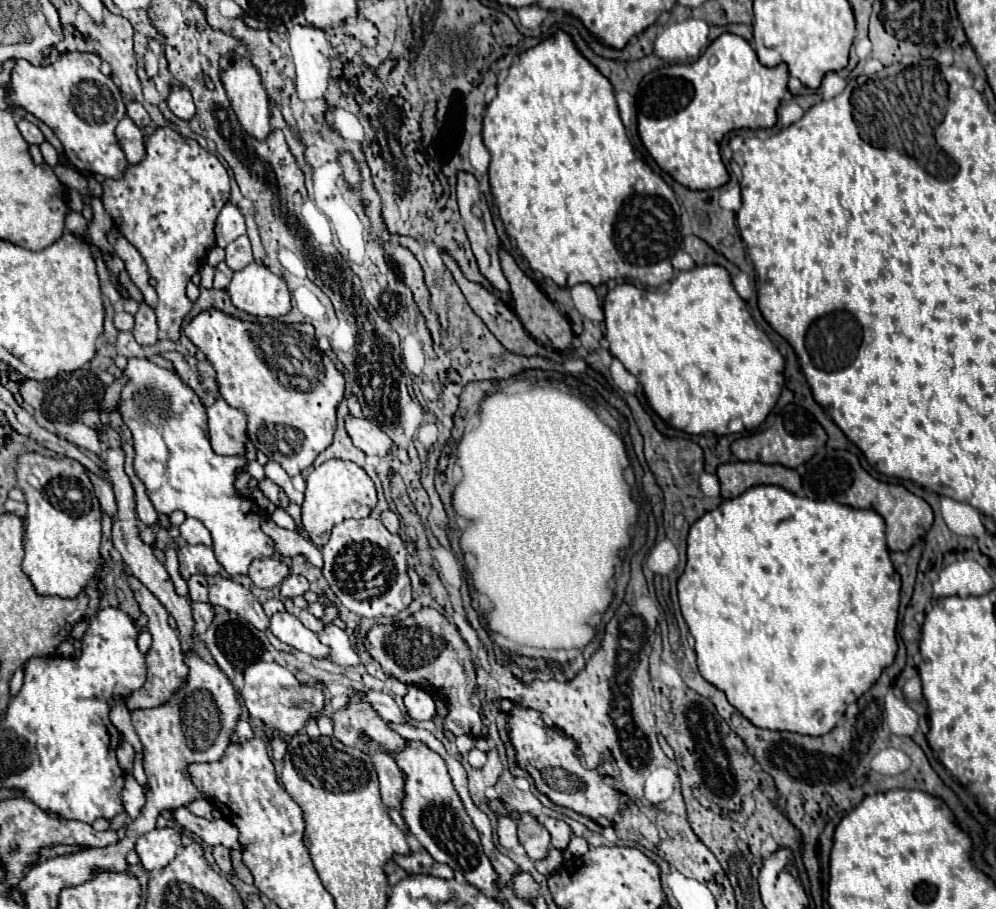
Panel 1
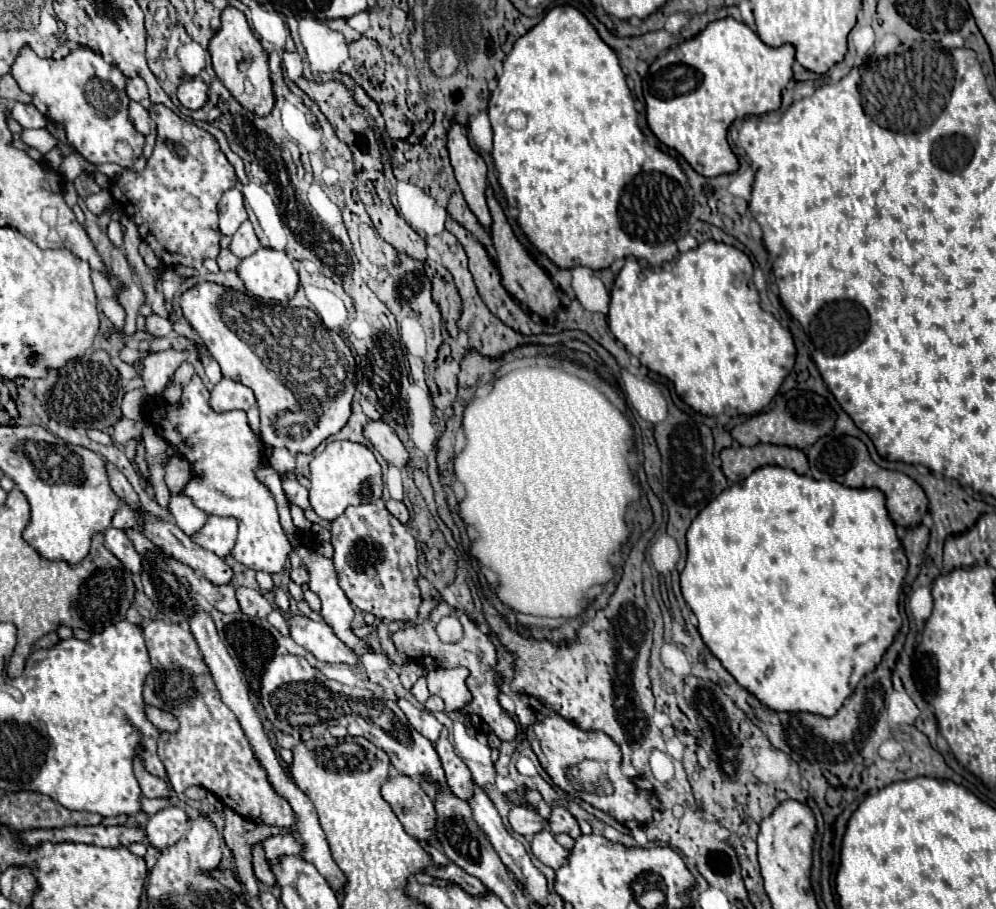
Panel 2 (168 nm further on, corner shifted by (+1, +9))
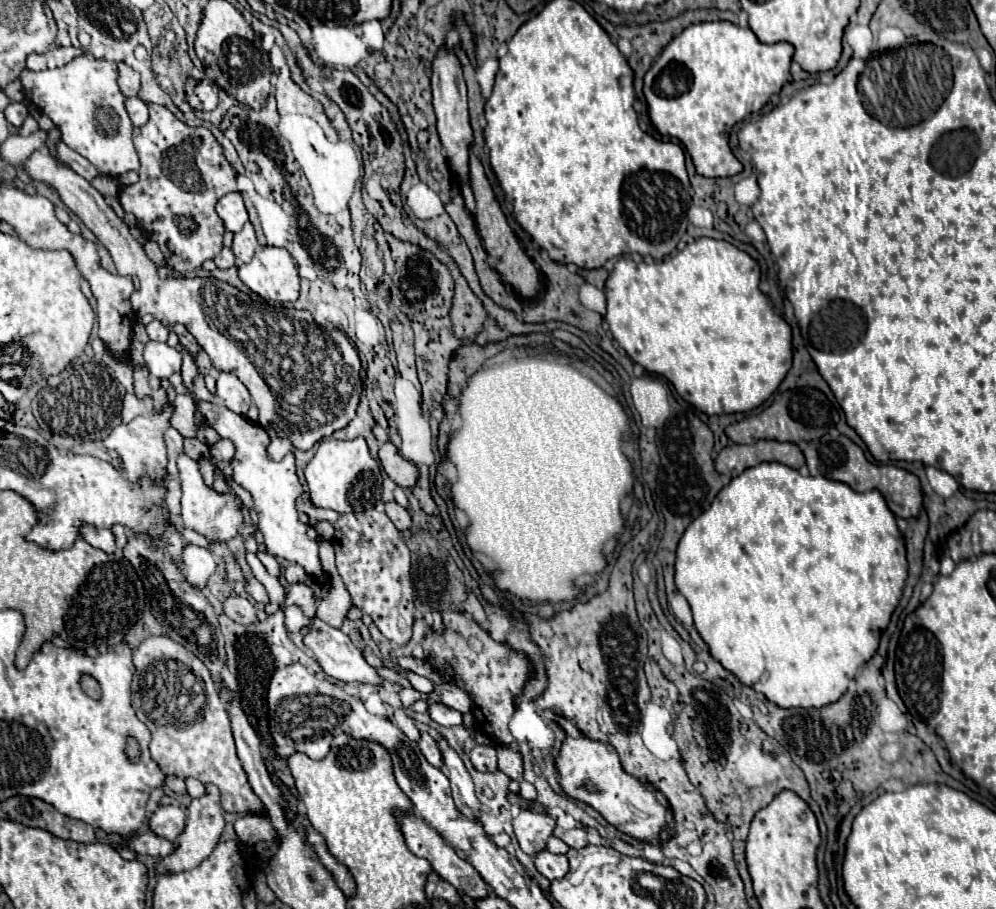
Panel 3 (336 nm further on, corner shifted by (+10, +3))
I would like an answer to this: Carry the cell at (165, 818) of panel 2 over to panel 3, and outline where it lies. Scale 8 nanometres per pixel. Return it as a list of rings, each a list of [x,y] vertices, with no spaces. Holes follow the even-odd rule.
[[[160,806],[152,816],[150,816],[150,828],[154,834],[164,836],[168,840],[178,838],[184,832],[186,826],[186,810],[182,806]]]

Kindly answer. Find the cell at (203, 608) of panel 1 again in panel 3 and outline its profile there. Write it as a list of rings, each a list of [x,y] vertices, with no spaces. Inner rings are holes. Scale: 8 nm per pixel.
[[[230,596],[230,598],[224,602],[224,612],[226,612],[228,616],[232,616],[232,620],[236,620],[238,624],[258,622],[254,604],[252,604],[250,600],[246,600],[246,598],[240,598],[240,596]]]

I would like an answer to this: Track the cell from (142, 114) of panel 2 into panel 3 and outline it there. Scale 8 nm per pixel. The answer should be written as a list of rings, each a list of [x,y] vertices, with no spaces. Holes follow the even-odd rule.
[[[140,96],[126,98],[126,110],[128,110],[130,120],[132,120],[134,126],[140,126],[140,124],[148,122],[148,106]]]

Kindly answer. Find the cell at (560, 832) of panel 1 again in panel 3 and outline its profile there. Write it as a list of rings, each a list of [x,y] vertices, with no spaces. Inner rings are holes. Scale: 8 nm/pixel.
[[[556,826],[554,836],[562,838],[570,848],[584,848],[588,846],[588,832],[584,828],[572,828],[572,830],[564,830],[562,826]]]

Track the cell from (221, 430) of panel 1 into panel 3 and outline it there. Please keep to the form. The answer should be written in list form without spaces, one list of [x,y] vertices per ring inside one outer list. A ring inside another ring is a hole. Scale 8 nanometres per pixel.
[[[220,372],[216,380],[216,396],[220,396],[232,412],[242,414],[242,416],[248,412],[252,404],[252,396],[248,388],[232,372]]]

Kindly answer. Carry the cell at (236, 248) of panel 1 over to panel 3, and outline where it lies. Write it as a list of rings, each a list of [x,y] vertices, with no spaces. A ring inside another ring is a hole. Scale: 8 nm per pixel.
[[[246,222],[244,228],[234,236],[234,254],[240,262],[250,262],[252,256],[254,256],[254,250],[258,246],[258,240],[256,240],[256,232],[254,232],[254,226],[252,222]]]

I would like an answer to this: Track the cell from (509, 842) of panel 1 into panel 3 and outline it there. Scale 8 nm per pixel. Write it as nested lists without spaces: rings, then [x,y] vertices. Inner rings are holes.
[[[524,810],[518,818],[514,818],[514,832],[518,838],[520,848],[528,856],[536,856],[538,852],[546,850],[546,842],[556,828],[556,820],[548,814]]]

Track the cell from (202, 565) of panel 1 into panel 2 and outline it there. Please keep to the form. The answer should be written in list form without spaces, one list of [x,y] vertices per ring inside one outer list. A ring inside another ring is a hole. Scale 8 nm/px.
[[[209,516],[207,524],[199,532],[195,532],[191,538],[201,548],[217,554],[219,558],[225,558],[231,554],[237,540],[237,520]]]

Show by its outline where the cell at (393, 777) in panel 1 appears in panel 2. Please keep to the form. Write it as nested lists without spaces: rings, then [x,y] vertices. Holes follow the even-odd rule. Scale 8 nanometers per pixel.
[[[391,774],[387,782],[381,786],[381,796],[391,806],[395,816],[401,820],[407,834],[435,844],[433,802],[415,778],[409,778],[405,774]]]

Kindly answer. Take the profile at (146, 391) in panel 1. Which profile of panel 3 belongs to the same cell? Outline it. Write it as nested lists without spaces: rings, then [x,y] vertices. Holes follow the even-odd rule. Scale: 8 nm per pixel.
[[[202,402],[196,408],[196,414],[204,416],[206,424],[214,426],[222,438],[230,438],[236,444],[236,456],[230,462],[234,468],[234,480],[242,488],[246,488],[254,498],[254,510],[258,514],[258,530],[264,536],[268,554],[276,558],[286,558],[288,562],[296,562],[304,566],[304,570],[318,580],[328,580],[328,574],[322,570],[320,558],[318,558],[320,536],[314,526],[302,524],[298,520],[296,498],[302,496],[304,490],[296,476],[294,454],[288,452],[280,462],[274,462],[266,450],[270,444],[270,436],[266,434],[266,430],[228,408],[222,408],[212,402]]]

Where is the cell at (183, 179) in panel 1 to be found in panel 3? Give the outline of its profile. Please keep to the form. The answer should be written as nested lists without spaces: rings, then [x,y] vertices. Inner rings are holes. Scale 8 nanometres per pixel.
[[[150,104],[148,122],[134,128],[134,144],[140,156],[140,182],[122,188],[120,202],[126,212],[136,216],[150,240],[160,244],[174,270],[180,274],[192,272],[222,250],[226,228],[214,206],[224,194],[236,190],[236,172],[208,128],[186,126],[168,108],[158,104]],[[182,214],[192,216],[198,224],[192,236],[184,236],[176,226],[176,218]]]

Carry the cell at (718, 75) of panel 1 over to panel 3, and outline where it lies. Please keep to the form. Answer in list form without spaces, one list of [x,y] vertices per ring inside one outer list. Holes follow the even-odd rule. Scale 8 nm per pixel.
[[[700,22],[692,24],[692,28],[676,36],[660,54],[656,64],[652,64],[652,88],[648,88],[648,114],[652,124],[660,134],[668,134],[672,138],[678,138],[688,154],[692,156],[692,162],[696,166],[696,172],[706,178],[718,178],[718,176],[734,176],[742,172],[742,164],[732,154],[728,144],[728,132],[732,126],[742,120],[744,116],[758,112],[772,94],[778,94],[782,86],[790,78],[790,62],[792,62],[794,46],[788,42],[776,42],[776,44],[762,44],[758,42],[756,34],[750,28],[740,28],[732,22]]]

